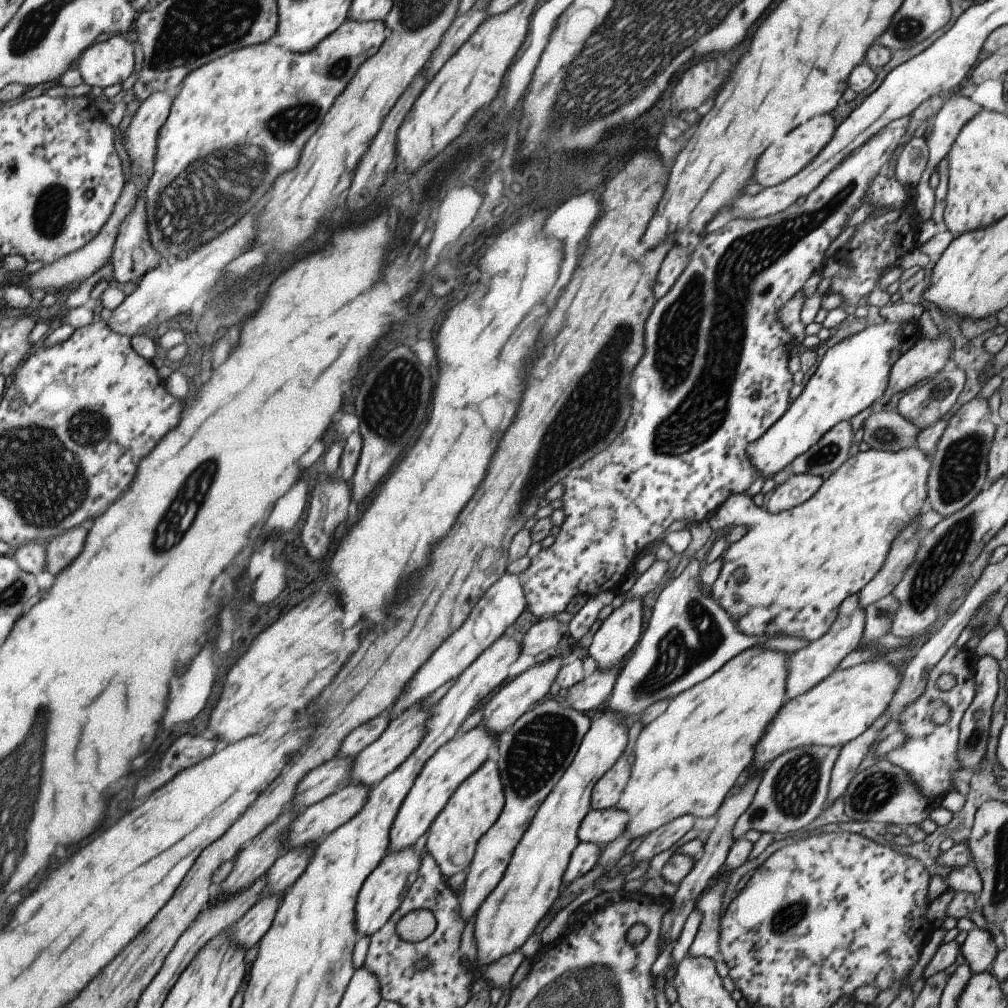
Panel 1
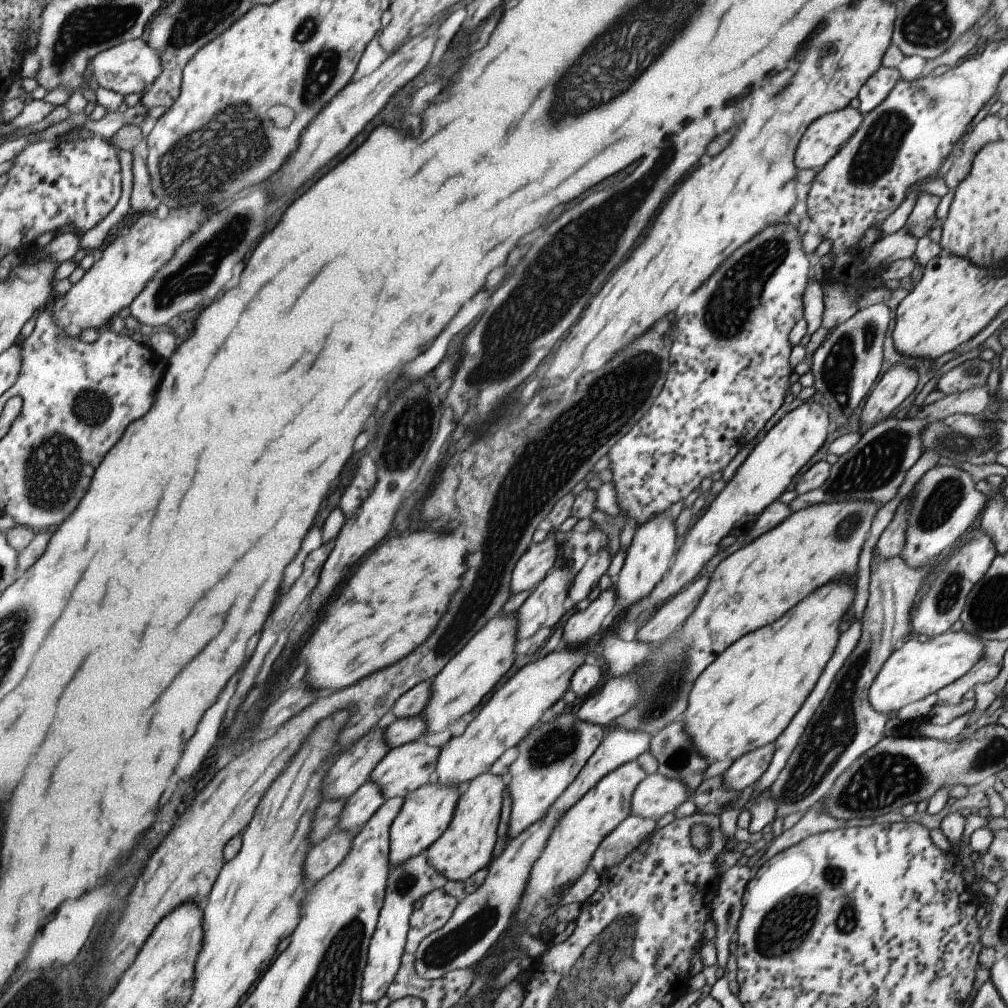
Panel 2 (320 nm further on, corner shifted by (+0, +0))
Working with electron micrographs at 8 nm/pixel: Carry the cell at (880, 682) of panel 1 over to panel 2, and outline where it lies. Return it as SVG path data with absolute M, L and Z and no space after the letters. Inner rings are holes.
M960 629L945 631L924 642L917 639L899 644L887 657L877 676L868 686L867 698L871 710L888 714L895 712L909 702L915 702L927 694L933 694L945 685L963 676L984 654L982 638Z

